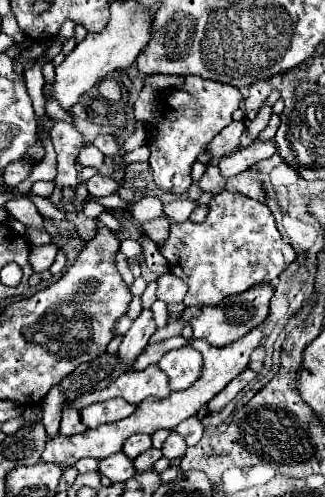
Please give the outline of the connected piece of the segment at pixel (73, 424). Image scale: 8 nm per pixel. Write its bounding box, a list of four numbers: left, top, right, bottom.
[59,409,87,437]

